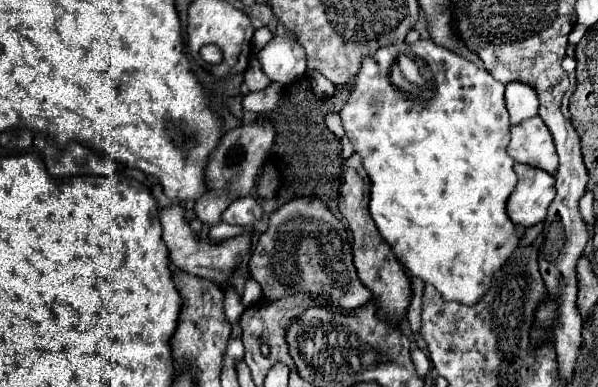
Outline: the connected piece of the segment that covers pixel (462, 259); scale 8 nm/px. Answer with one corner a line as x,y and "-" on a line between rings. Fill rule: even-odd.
418,39
410,47
406,43
382,47
362,61
354,91
342,109
342,119
346,135
356,153
362,155
364,169
372,181
372,219
384,241
396,253
398,261
408,267
412,277
422,279
440,291
444,301
456,301
468,307
480,303
492,285
494,273
504,267
508,257
512,257
512,253
520,247
516,225
506,211
506,201
514,191
518,177
512,169
514,161
506,153
510,125
504,105
504,85
466,57
442,49
430,39
-
404,49
424,59
432,69
432,101
412,99
392,85
390,67

